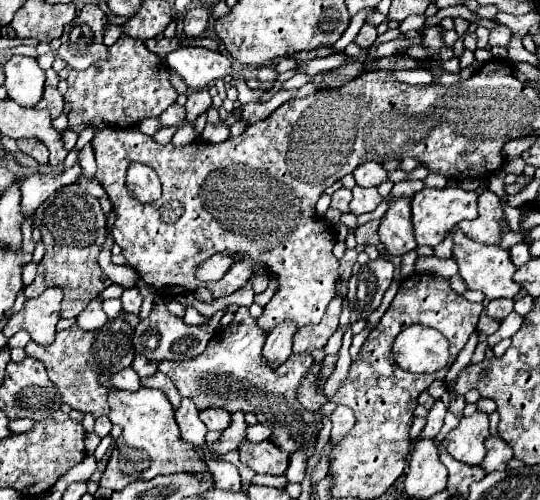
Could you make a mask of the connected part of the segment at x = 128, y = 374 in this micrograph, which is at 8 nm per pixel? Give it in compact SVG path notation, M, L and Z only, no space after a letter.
M128 367L128 369L122 369L120 373L114 373L112 377L110 375L102 375L100 383L106 385L106 387L112 385L112 387L122 387L122 389L136 391L136 387L138 387L138 373L132 367Z

